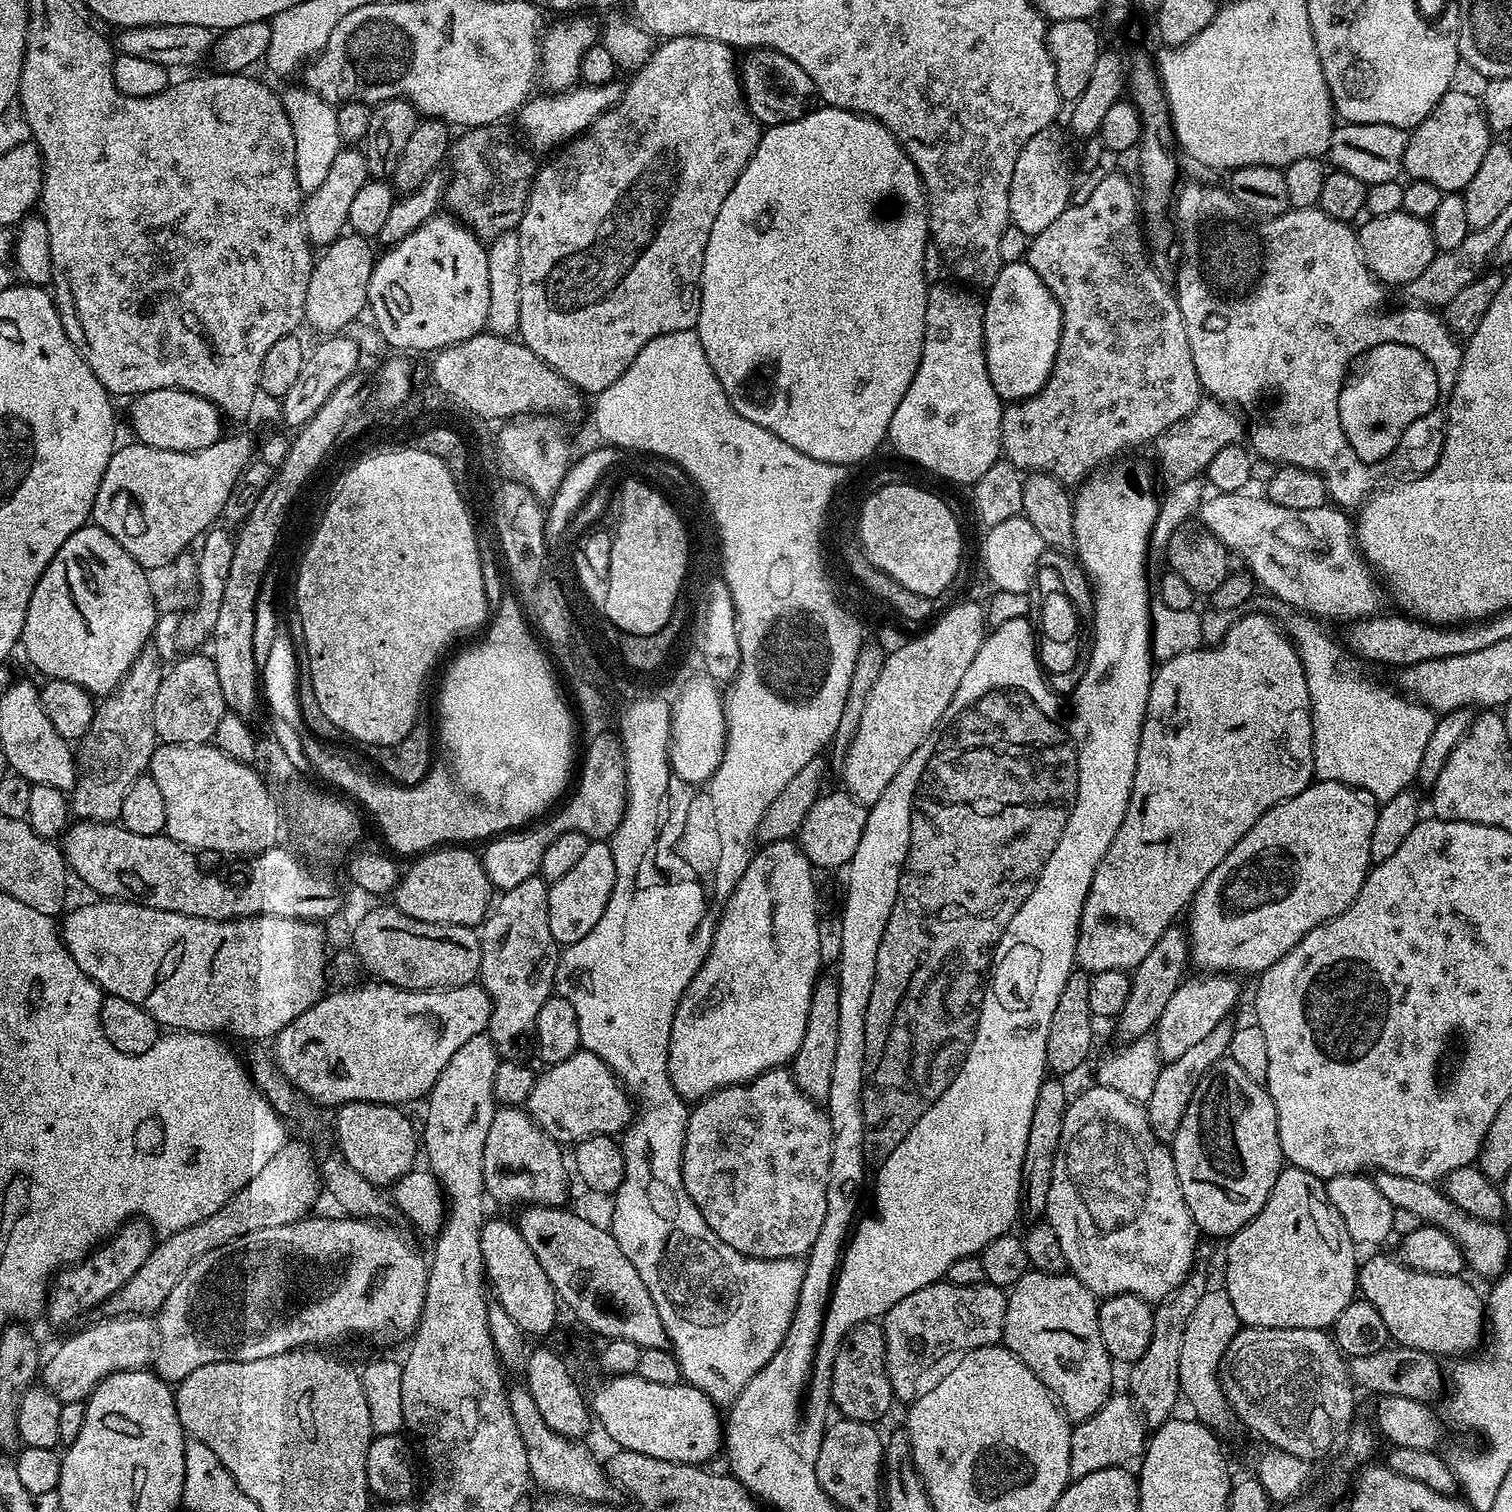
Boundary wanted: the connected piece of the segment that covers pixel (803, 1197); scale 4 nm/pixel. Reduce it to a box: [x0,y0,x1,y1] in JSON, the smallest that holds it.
[682,1067,832,1260]

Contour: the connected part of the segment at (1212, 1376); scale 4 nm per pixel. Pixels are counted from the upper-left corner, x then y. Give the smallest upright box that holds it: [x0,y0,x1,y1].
[1178,1286,1242,1426]

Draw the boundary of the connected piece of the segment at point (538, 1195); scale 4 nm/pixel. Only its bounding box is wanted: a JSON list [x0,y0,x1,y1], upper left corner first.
[484,1106,570,1206]

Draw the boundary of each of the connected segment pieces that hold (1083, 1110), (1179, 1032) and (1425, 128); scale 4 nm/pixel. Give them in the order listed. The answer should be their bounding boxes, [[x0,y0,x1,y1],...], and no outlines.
[[1046,1087,1198,1302],[1154,974,1240,1061],[1404,90,1494,193]]

